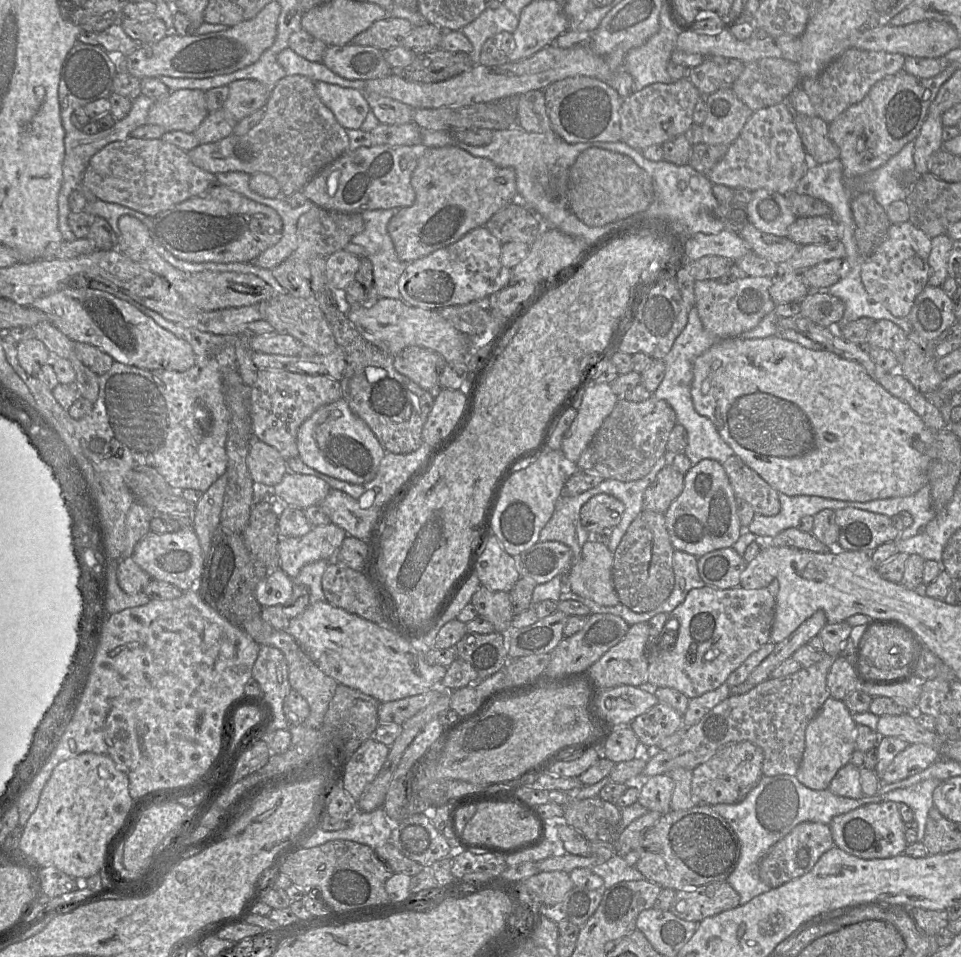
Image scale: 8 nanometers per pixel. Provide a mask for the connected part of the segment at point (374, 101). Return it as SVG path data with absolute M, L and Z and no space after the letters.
M366 94L366 99L380 123L406 124L413 121L415 109L405 103L378 94Z

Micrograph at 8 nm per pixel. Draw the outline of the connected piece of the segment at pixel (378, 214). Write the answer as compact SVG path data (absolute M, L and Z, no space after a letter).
M400 208L363 211L365 229L350 243L363 246L373 264L374 283L380 298L401 299L398 281L409 263L401 261L388 233L388 223Z

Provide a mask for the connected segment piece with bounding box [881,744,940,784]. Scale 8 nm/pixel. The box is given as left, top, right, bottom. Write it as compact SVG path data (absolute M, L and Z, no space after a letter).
M909 744L896 755L881 777L881 782L894 783L927 769L940 759L936 749L924 744Z

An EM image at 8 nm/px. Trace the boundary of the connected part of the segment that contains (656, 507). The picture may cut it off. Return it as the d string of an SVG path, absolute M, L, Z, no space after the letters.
M666 465L656 475L644 493L643 510L665 515L671 503L684 488L684 475Z

